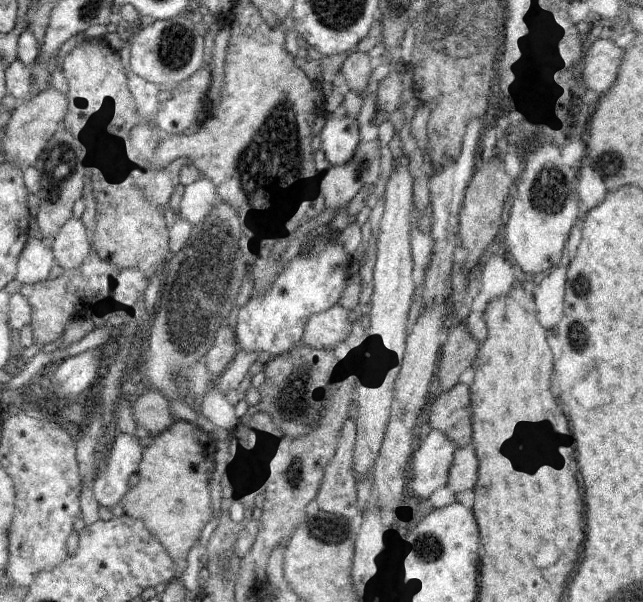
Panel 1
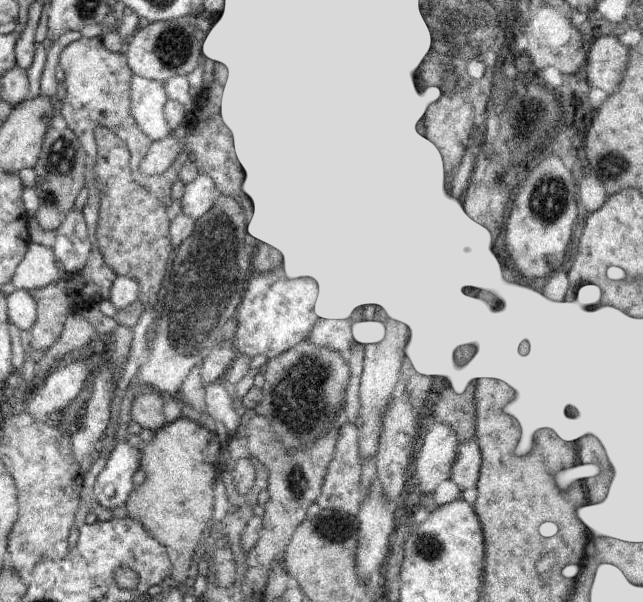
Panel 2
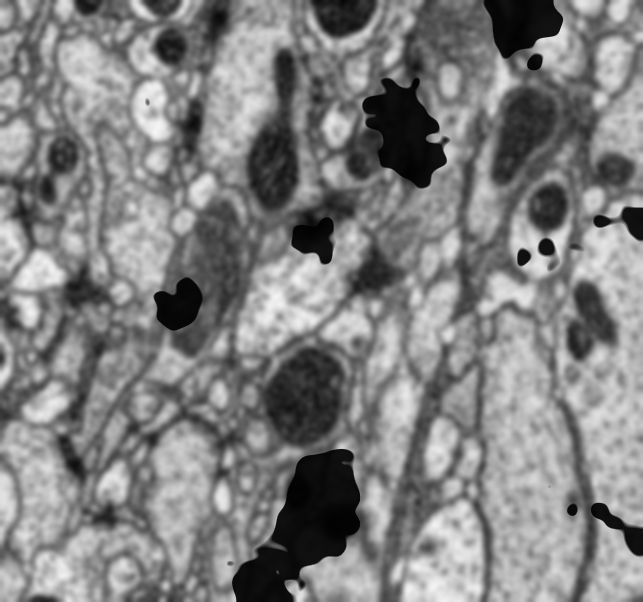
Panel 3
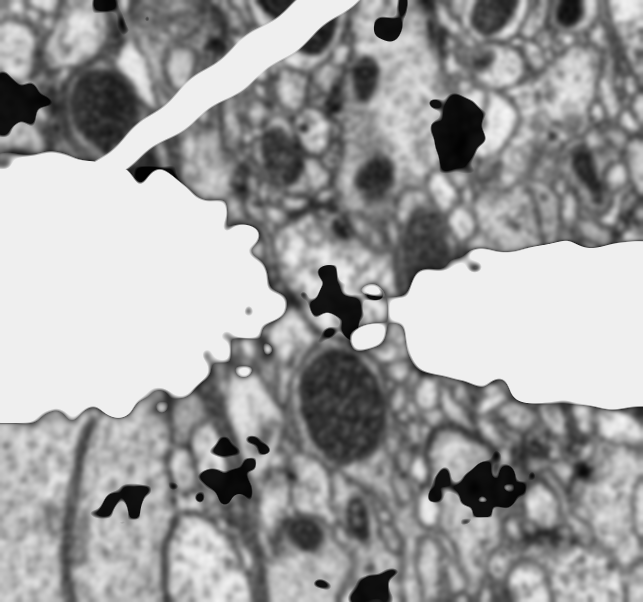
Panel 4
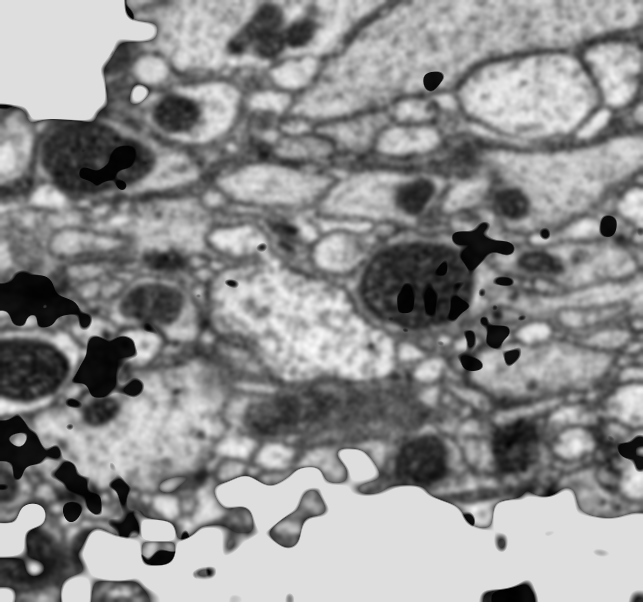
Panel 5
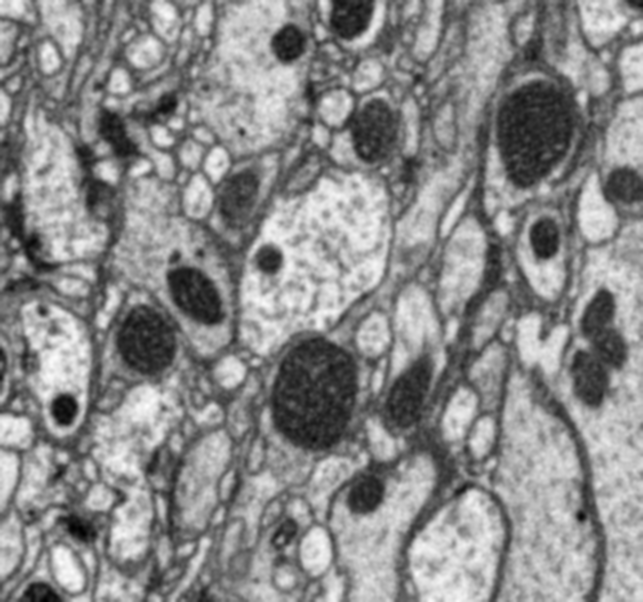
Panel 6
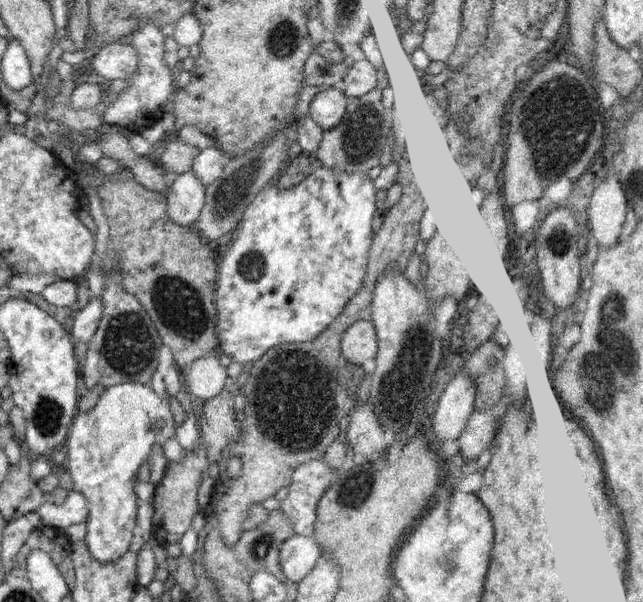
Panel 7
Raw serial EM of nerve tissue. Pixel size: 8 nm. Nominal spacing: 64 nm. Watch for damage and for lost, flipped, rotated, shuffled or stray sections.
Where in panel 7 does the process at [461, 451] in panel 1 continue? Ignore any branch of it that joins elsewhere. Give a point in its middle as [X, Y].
[482, 428]

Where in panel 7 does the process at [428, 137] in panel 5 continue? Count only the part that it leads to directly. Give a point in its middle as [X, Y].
[456, 405]

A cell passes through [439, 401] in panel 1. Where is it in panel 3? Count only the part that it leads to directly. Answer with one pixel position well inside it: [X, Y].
[461, 400]

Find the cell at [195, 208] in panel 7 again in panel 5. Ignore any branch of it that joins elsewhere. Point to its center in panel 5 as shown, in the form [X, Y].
[274, 455]

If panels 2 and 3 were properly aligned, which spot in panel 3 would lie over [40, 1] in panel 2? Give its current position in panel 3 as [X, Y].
[40, 1]

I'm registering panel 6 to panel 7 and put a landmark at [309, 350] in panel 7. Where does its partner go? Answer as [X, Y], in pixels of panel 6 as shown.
[330, 343]

